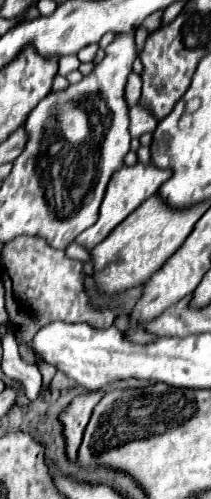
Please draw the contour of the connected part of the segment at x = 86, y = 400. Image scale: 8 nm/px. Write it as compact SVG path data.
M92 392L92 394L80 394L72 400L72 404L62 412L60 420L64 424L64 436L66 436L66 452L68 458L74 460L78 454L78 446L82 442L82 434L84 428L90 420L90 414L94 410L94 406L100 402L102 394L100 392Z

